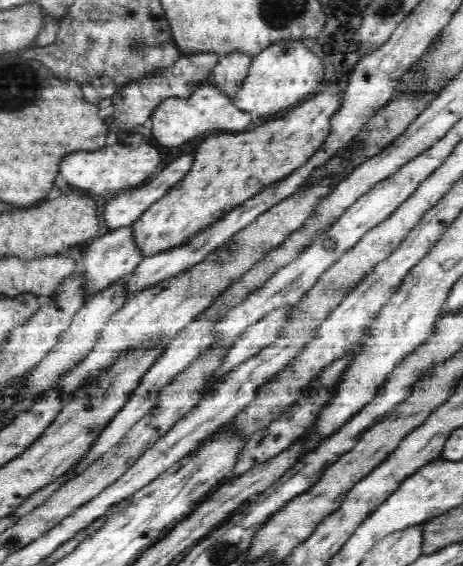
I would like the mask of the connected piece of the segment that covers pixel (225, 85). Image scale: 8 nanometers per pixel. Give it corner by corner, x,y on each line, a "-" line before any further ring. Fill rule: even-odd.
240,52
222,56
211,71
210,81
221,93
233,98
247,76
251,58
246,53

